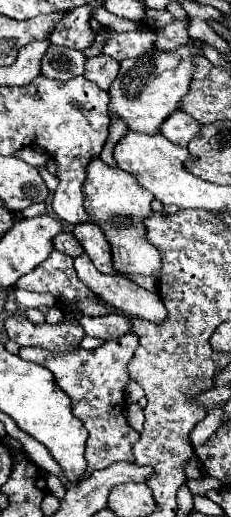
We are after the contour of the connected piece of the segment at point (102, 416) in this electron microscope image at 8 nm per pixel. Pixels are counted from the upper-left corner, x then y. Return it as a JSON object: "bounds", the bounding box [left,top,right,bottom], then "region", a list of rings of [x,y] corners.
{"bounds":[19,335,139,477],"region":[[[123,335],[91,351],[87,349],[49,351],[45,347],[21,347],[19,351],[19,357],[35,361],[47,367],[55,375],[55,383],[59,383],[59,389],[63,389],[71,399],[75,417],[81,419],[83,427],[89,431],[85,447],[85,459],[87,459],[85,477],[91,471],[109,467],[111,463],[133,461],[131,447],[139,439],[139,433],[127,425],[127,419],[123,417],[123,407],[125,407],[125,385],[129,381],[127,363],[131,361],[137,345],[139,339],[135,339],[135,335]]]}

